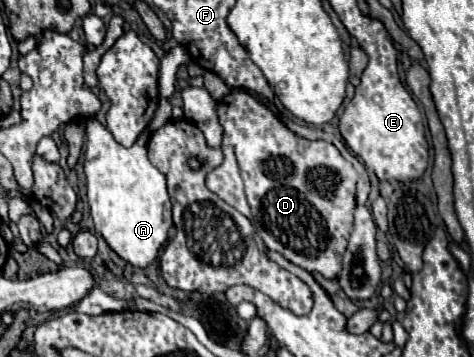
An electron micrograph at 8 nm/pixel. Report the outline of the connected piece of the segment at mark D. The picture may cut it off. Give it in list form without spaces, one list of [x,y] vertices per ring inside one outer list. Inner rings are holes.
[[[237,90],[227,94],[219,102],[217,112],[225,130],[223,136],[233,142],[257,236],[269,250],[279,252],[295,266],[307,272],[319,272],[323,278],[335,280],[341,272],[341,254],[345,252],[349,234],[353,232],[357,172],[351,162],[347,162],[339,150],[325,140],[307,140],[297,136],[297,142],[305,142],[305,146],[293,146],[295,134],[249,92]]]

